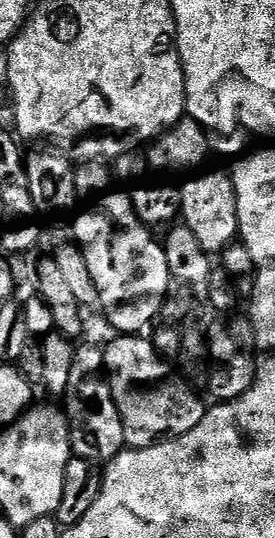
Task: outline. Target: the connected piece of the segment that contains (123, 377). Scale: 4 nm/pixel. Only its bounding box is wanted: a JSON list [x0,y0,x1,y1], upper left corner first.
[103,336,206,450]

